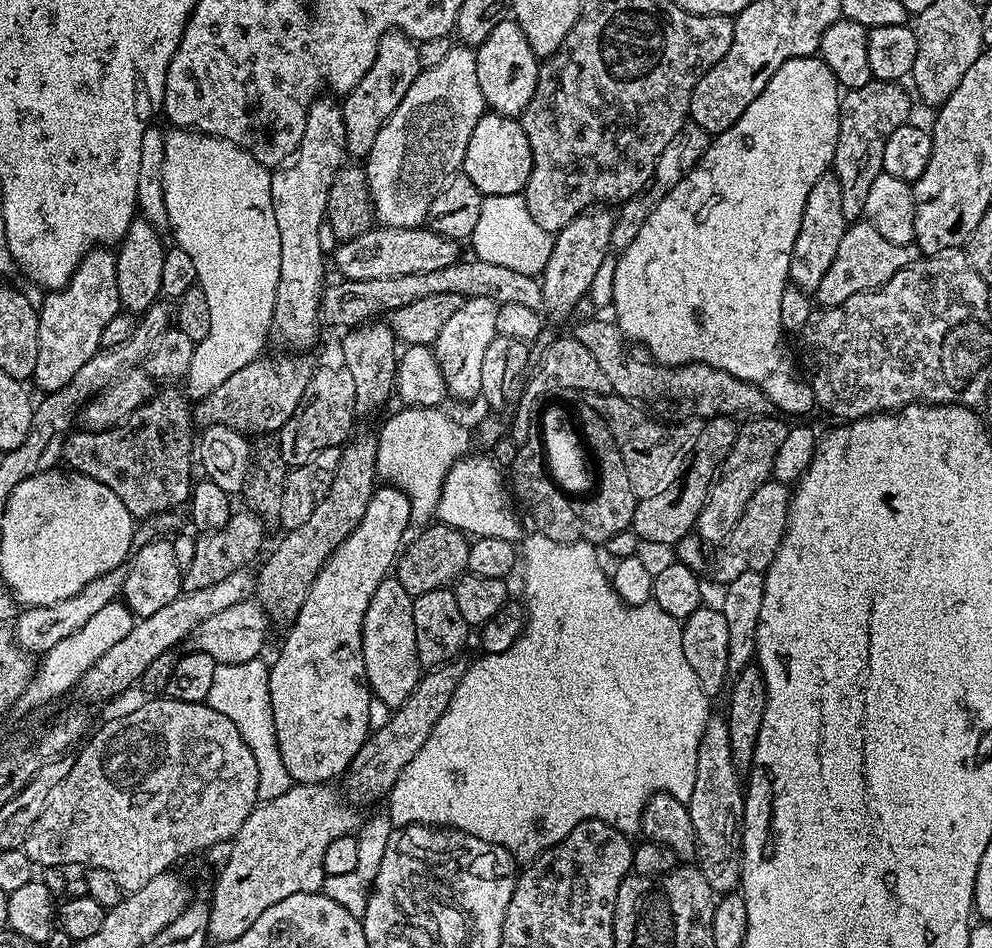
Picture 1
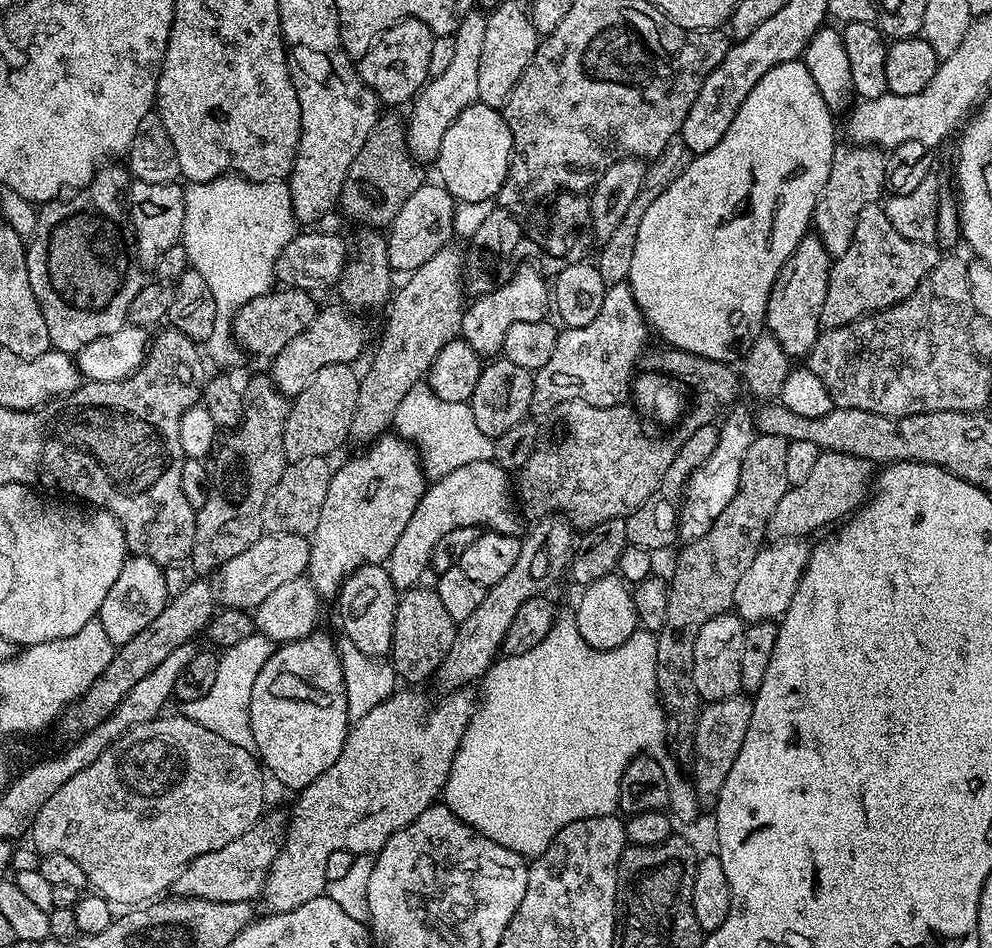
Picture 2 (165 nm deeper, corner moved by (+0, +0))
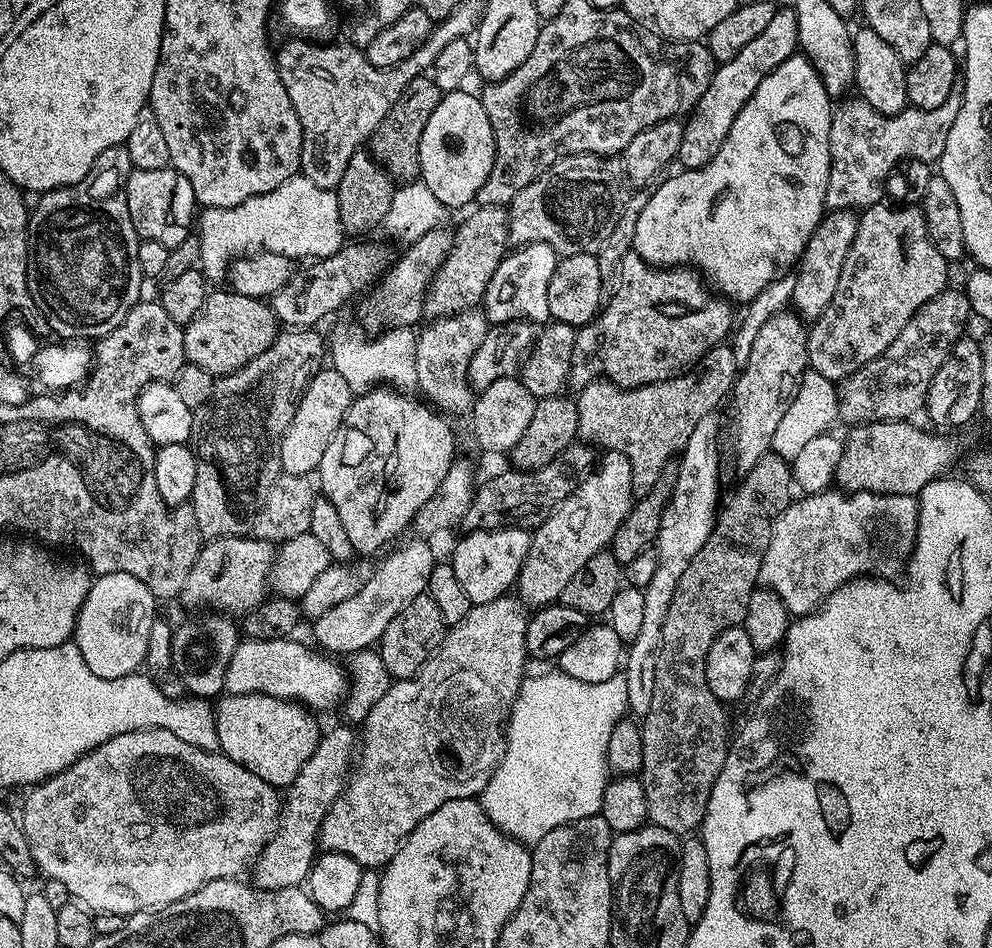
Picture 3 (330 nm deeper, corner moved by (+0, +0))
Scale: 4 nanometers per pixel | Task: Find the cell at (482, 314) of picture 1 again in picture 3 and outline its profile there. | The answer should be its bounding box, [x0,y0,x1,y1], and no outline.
[482,244,557,325]

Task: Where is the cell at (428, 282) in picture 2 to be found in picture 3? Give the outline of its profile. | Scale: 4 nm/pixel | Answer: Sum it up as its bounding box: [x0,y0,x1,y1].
[424,206,510,317]

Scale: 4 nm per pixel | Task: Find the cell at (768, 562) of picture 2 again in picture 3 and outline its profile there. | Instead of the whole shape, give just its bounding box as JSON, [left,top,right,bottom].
[759,490,920,617]

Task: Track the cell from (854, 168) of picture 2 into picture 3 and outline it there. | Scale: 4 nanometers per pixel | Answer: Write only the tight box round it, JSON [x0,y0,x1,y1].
[790,210,857,321]

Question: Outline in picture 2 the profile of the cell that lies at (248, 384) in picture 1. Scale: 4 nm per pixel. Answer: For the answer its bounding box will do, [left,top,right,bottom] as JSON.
[270,307,364,398]

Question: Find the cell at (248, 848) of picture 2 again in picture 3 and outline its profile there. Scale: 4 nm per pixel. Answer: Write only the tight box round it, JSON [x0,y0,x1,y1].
[254,727,358,889]

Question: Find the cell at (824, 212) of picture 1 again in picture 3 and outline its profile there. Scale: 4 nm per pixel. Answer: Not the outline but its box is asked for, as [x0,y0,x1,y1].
[732,310,808,473]

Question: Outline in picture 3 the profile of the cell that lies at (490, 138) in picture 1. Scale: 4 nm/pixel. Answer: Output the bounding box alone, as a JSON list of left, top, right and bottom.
[419,90,494,210]

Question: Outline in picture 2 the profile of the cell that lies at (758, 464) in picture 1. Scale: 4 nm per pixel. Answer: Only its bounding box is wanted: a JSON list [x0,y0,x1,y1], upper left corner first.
[655,435,789,730]

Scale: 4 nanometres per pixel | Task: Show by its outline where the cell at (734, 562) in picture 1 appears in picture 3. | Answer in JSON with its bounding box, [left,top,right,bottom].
[836,420,956,497]

